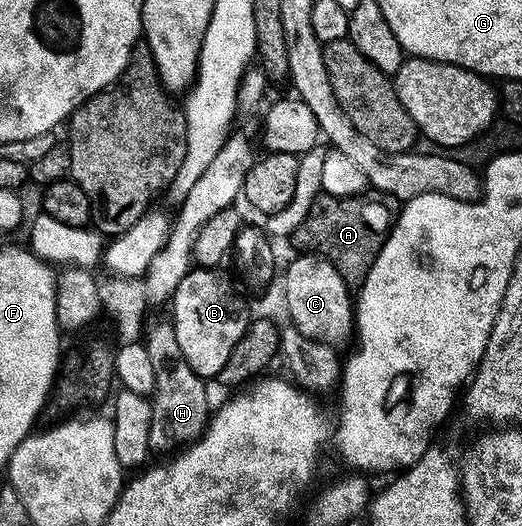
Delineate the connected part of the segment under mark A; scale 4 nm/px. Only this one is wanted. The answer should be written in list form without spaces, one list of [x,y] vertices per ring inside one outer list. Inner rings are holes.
[[[321,194],[293,237],[300,253],[314,254],[328,260],[349,286],[362,285],[366,280],[369,270],[373,270],[381,250],[391,237],[391,229],[397,219],[389,205],[367,199]]]

